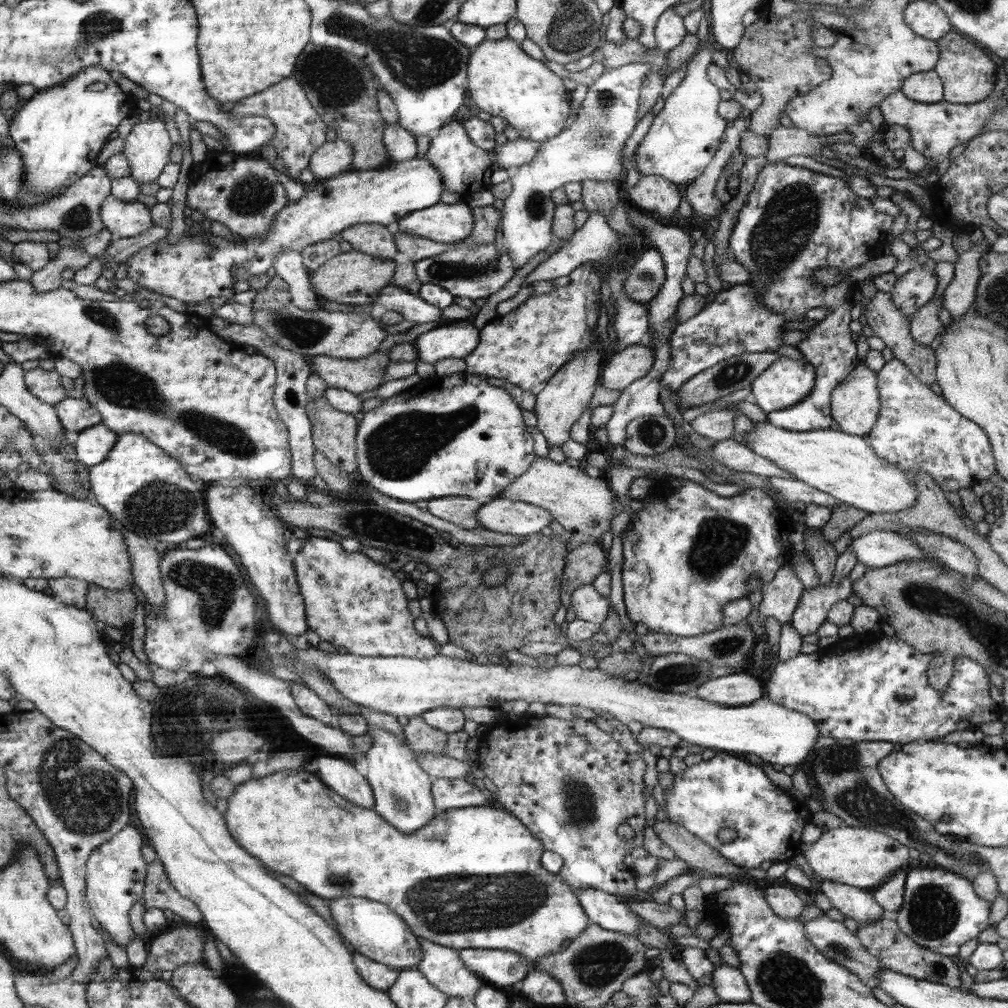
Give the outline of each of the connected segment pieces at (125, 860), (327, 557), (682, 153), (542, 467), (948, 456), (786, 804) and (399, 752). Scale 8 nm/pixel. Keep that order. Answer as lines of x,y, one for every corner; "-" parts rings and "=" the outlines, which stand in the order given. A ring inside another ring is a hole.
125,826
117,836
97,846
88,860
86,899
96,920
100,922
101,928
108,932
110,938
118,946
126,947
131,938
138,936
130,925
128,910
137,901
140,902
143,899
147,863
140,851
142,844
144,844
144,838
136,826
=
310,537
303,542
302,548
295,554
298,582
301,594
305,595
306,615
309,626
322,641
336,648
344,647
350,654
368,658
407,657
416,659
435,658
438,646
429,637
423,637
414,630
414,616
408,610
406,594
402,592
400,580
394,576
391,568
384,568
361,550
347,552
340,543
324,537
=
710,39
692,57
684,79
666,98
664,107
654,117
648,133
636,150
636,168
642,176
662,176
684,188
692,184
710,165
722,144
724,129
727,127
727,120
717,113
721,101
720,89
708,80
706,72
716,48
718,44
=
538,457
524,474
507,486
499,497
530,503
550,511
558,524
570,532
570,550
582,544
601,543
602,536
610,530
610,520
616,516
614,494
600,477
592,478
580,468
567,463
557,463
548,457
=
897,358
885,362
877,372
877,387
881,400
878,419
868,436
878,458
908,472
914,483
917,473
924,470
945,494
990,479
996,473
993,450
984,430
933,392
903,362
=
724,752
716,754
711,760
702,760
699,764
681,768
675,773
672,787
664,789
666,807
663,808
673,823
679,824
698,835
706,844
715,848
722,856
736,865
746,868
758,868
764,860
786,861
800,855
800,834
802,828
810,822
810,810
802,799
790,795
786,790
776,786
762,768
728,756
-
722,828
734,828
737,837
731,842
720,842
718,832
=
369,727
367,734
372,736
372,746
365,759
368,764
366,778
373,787
373,797
376,799
373,809
406,834
428,825
438,813
432,793
432,776
421,767
413,750
394,733
382,727

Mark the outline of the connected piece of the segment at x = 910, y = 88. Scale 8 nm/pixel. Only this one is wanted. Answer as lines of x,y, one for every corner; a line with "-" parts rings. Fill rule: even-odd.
934,70
911,74
903,81
901,91
916,102
937,103
943,101
943,82

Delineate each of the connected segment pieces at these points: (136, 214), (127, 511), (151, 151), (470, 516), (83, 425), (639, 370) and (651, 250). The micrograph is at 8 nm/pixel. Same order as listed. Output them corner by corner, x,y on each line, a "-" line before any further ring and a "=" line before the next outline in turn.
108,196
102,203
100,216
112,236
118,239
141,236
153,226
153,216
146,204
138,201
123,202
114,196
=
124,433
119,435
117,444
114,449
111,450
107,460
101,462
100,465
89,467
89,483
91,484
91,495
95,502
103,506
115,520
120,520
130,532
136,533
138,536
142,536
154,543
158,542
168,542
170,546
174,544
184,544
188,538
198,538
198,536
203,536
204,532
210,530
210,520
208,520
208,514
206,514
206,509
204,508
204,499
202,498
202,492
198,490
198,486
194,484
194,480
190,480
190,473
185,470
185,467
175,459
173,455
168,454
162,447
159,447
157,443
150,442
145,435
134,434
134,433
=
148,119
132,127
122,154
128,159
131,178
140,185
157,182
172,161
172,150
173,143
164,121
=
442,497
428,501
428,510
438,518
453,522
465,529
480,529
477,519
481,502
468,497
=
66,397
55,405
58,419
64,430
80,432
102,423
101,413
84,397
=
643,343
624,347
613,355
602,372
602,386
608,390
623,391
632,382
645,377
653,368
655,354
=
650,247
638,257
624,281
624,290
638,303
648,303
656,297
666,282
665,262
656,247

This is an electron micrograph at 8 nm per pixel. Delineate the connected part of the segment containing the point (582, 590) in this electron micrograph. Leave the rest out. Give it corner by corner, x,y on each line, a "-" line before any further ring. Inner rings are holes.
584,584
574,590
571,596
576,617
585,622
602,625
611,609
609,597
602,596
594,586

